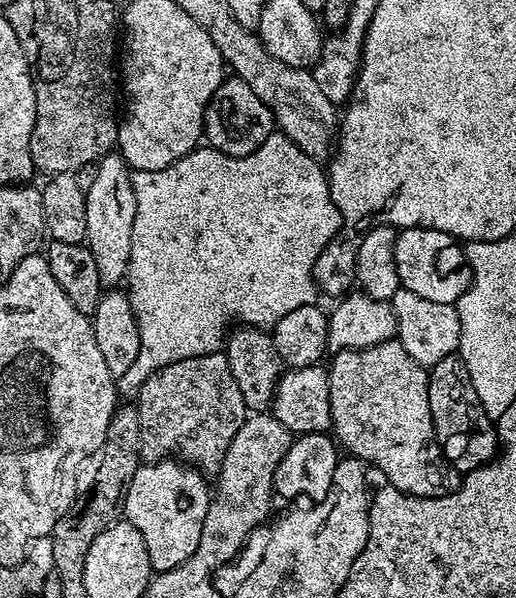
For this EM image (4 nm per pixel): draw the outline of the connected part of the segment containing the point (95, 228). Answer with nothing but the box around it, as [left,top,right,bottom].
[86,153,136,289]

